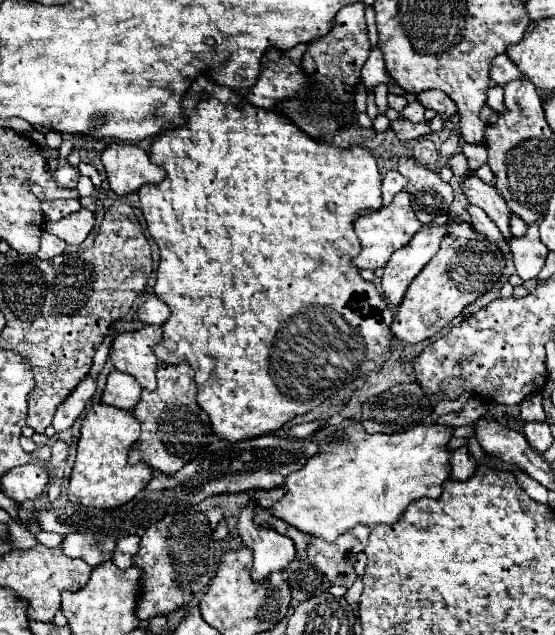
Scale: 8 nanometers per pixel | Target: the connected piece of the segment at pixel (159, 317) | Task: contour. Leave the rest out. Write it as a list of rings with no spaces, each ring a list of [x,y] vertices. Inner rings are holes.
[[[155,295],[149,301],[145,301],[137,311],[137,317],[143,325],[157,325],[157,327],[161,327],[169,319],[169,315],[171,315],[169,307]]]

